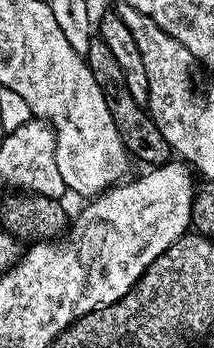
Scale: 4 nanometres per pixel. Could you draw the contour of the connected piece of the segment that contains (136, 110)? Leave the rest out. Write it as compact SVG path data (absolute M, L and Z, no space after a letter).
M99 37L90 38L89 51L83 56L89 64L95 81L103 89L103 97L107 101L107 109L111 109L111 117L115 121L115 129L119 129L119 137L123 141L126 151L134 160L142 159L145 165L160 165L166 162L167 148L163 133L154 125L153 119L149 116L148 110L142 104L131 97L131 93L125 84L123 69L119 69L119 61L115 61L111 49Z

